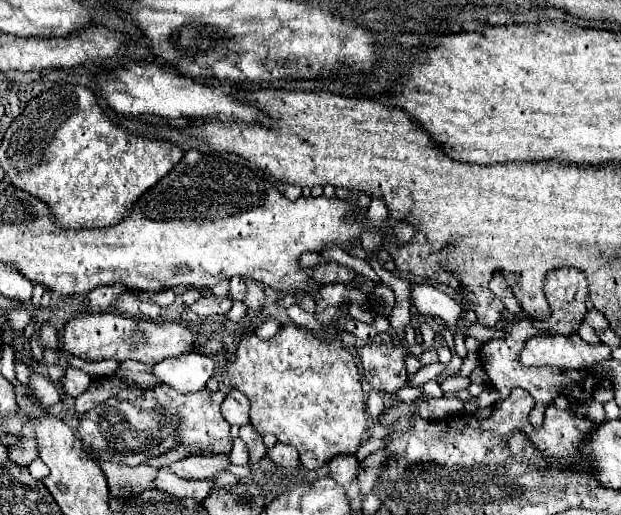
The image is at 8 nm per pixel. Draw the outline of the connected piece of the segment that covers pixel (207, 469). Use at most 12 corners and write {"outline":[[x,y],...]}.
{"outline":[[187,456],[169,464],[187,480],[209,480],[231,466],[227,456]]}

